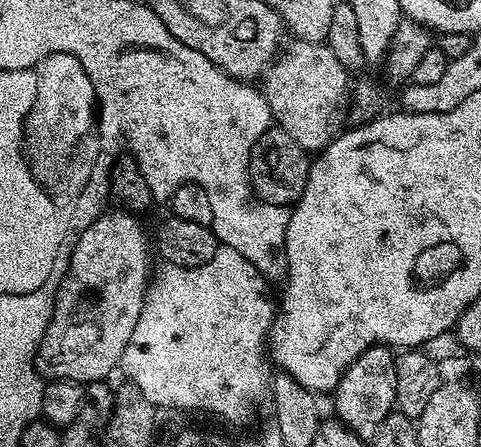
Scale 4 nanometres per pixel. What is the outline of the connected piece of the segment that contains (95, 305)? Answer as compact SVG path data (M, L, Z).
M127 211L96 216L76 241L71 251L67 274L59 285L55 296L55 310L49 327L35 353L35 368L39 376L52 381L101 381L110 378L110 373L120 368L122 352L129 343L130 335L141 315L143 300L146 299L151 261L147 258L149 233L143 230L138 216Z

